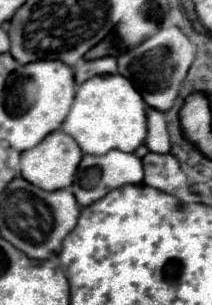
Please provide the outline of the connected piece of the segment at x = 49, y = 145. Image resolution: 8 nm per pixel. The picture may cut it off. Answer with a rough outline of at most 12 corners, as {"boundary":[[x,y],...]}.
{"boundary":[[54,131],[20,155],[22,177],[70,187],[82,149]]}

